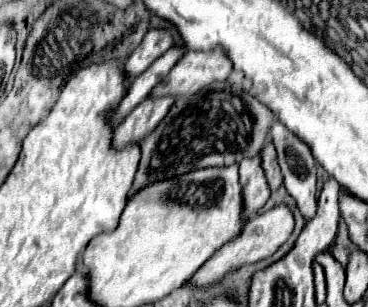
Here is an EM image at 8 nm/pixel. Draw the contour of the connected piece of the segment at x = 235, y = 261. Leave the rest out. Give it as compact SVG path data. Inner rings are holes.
M284 203L272 207L270 211L266 211L262 215L250 217L244 225L244 231L234 241L226 243L218 253L214 253L214 257L210 261L206 261L206 265L200 267L198 275L194 275L194 279L190 279L190 283L196 283L198 287L206 287L206 285L220 281L228 271L232 271L244 263L258 263L258 261L274 255L288 241L292 229L294 229L294 213Z

